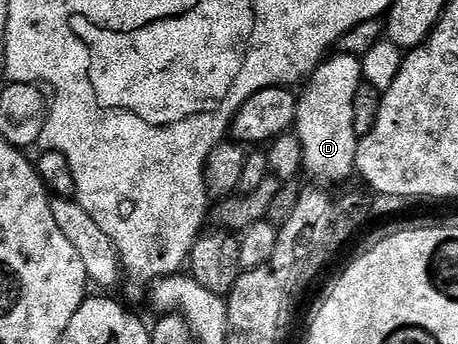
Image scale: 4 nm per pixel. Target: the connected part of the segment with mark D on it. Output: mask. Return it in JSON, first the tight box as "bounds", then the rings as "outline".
{"bounds":[294,54,363,184],"outline":[[[332,54],[316,67],[303,85],[304,93],[299,93],[294,134],[302,146],[303,171],[316,179],[313,181],[336,184],[356,172],[354,94],[358,94],[363,79],[357,57]]]}

